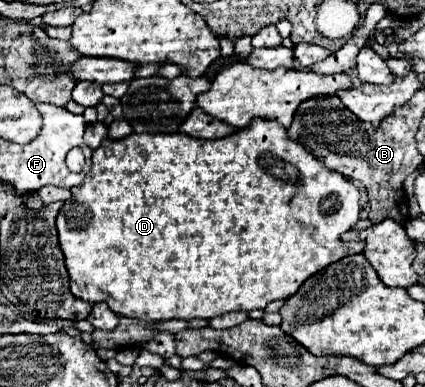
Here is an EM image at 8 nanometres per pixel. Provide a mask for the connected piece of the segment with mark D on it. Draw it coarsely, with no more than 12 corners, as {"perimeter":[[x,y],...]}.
{"perimeter":[[272,120],[106,138],[58,218],[118,316],[286,300],[358,190]]}

